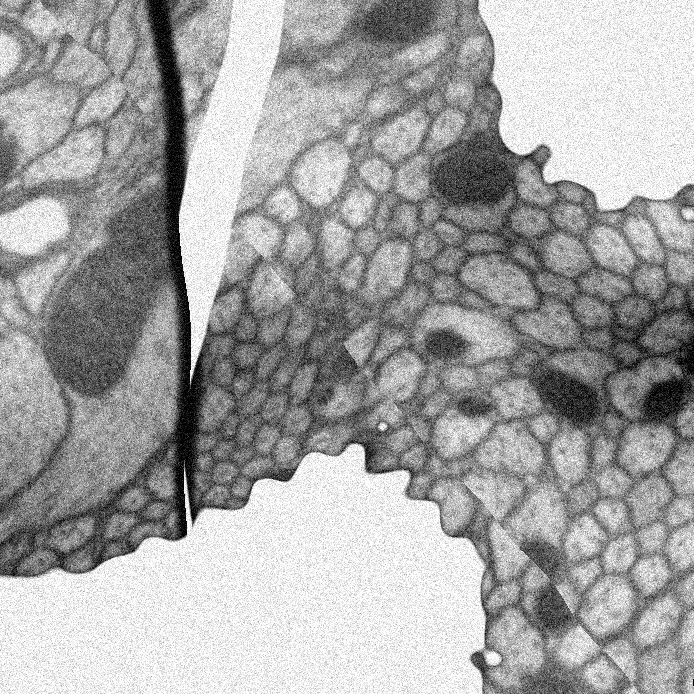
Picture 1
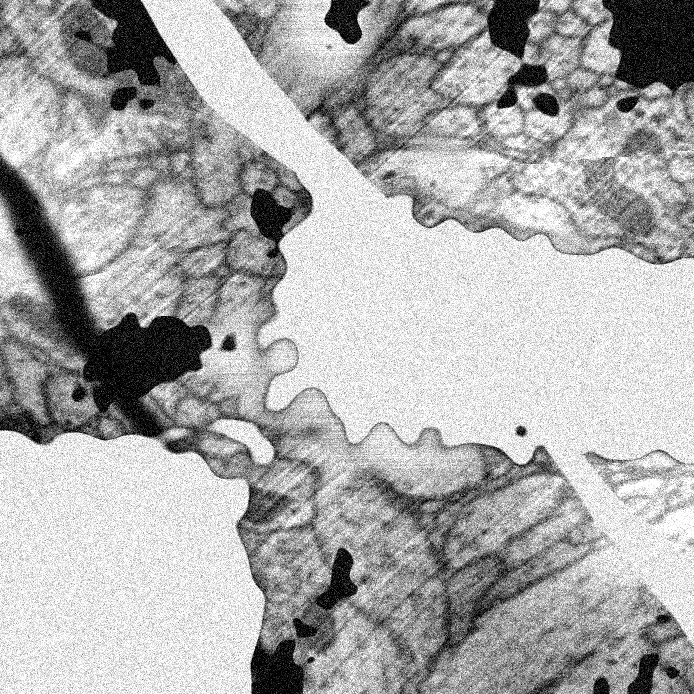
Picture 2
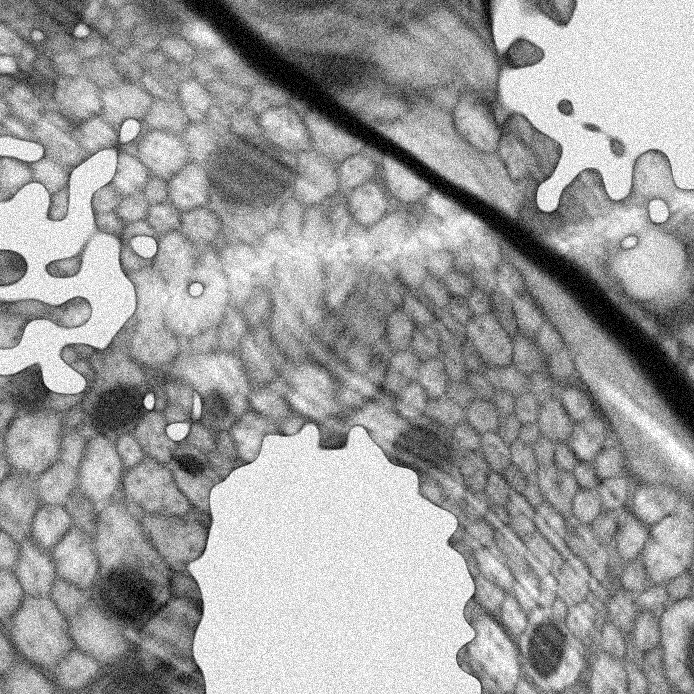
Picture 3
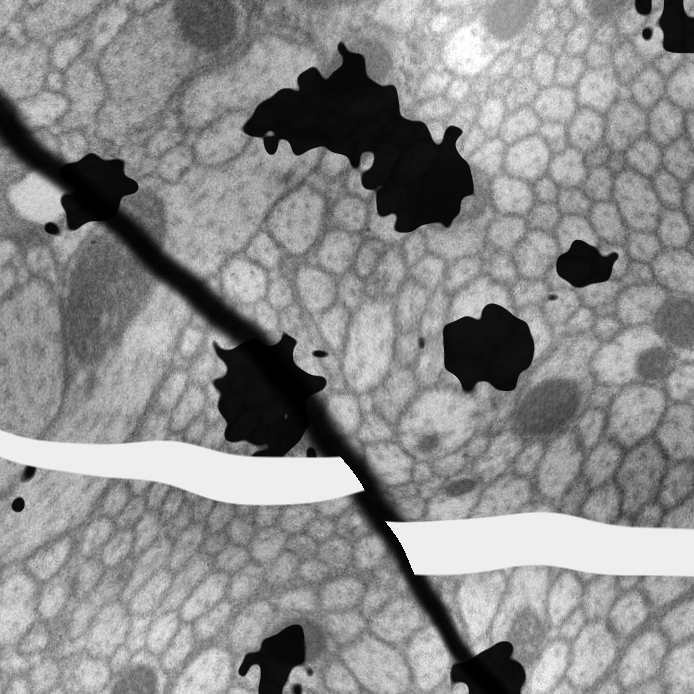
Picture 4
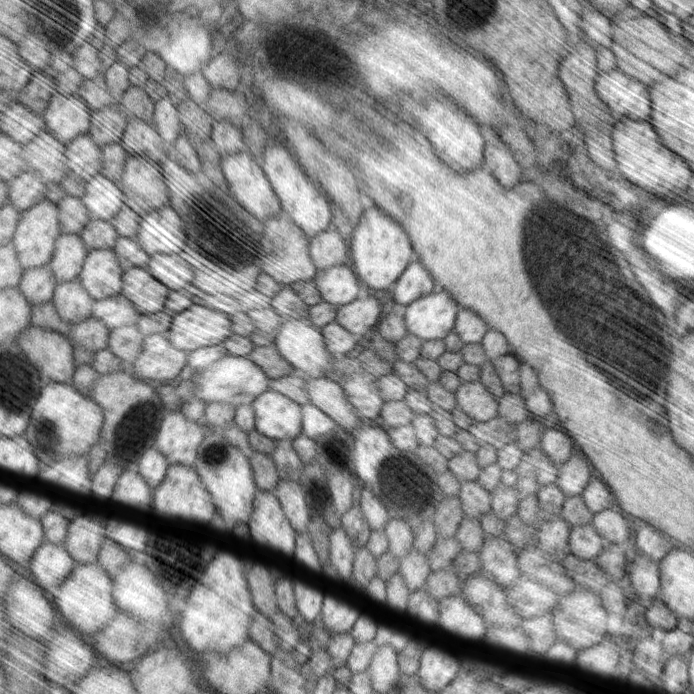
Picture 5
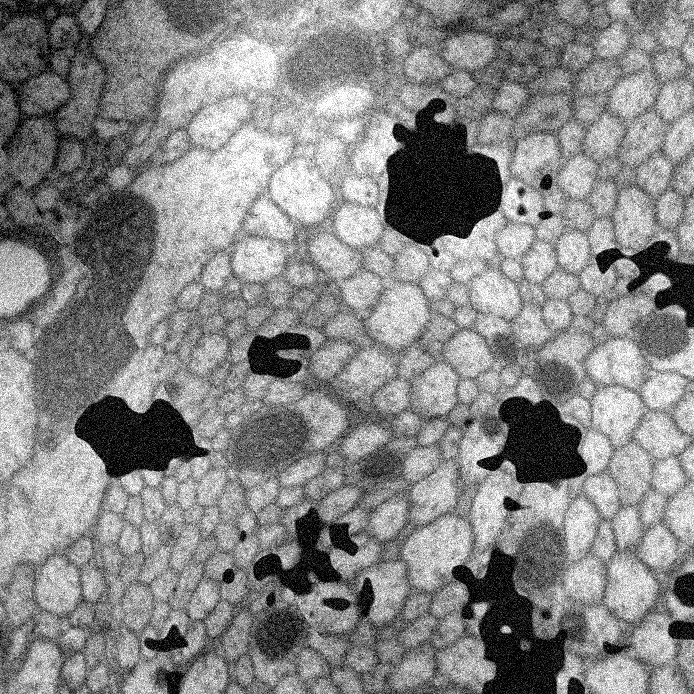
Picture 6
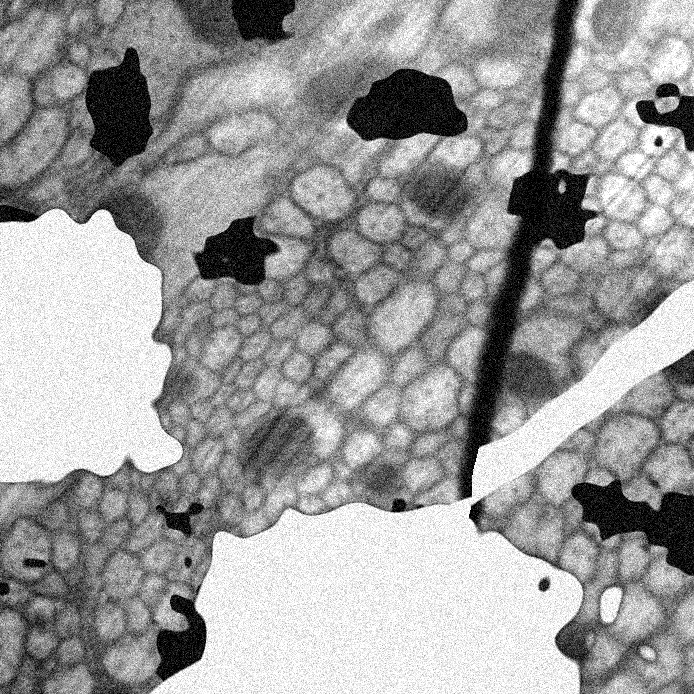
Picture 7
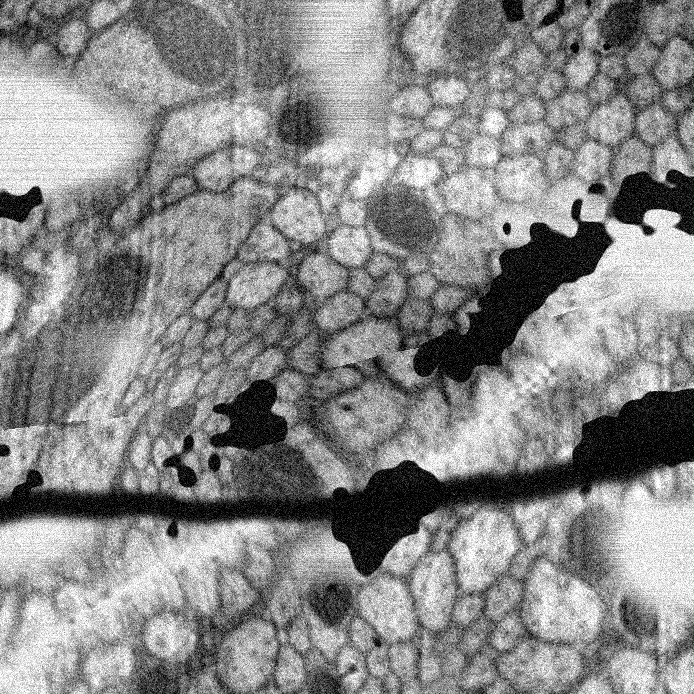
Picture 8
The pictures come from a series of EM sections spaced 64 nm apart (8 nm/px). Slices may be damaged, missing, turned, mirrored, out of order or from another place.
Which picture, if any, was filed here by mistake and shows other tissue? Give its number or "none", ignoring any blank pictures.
2

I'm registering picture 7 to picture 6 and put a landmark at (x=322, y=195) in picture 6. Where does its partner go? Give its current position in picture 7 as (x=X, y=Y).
(x=345, y=198)

